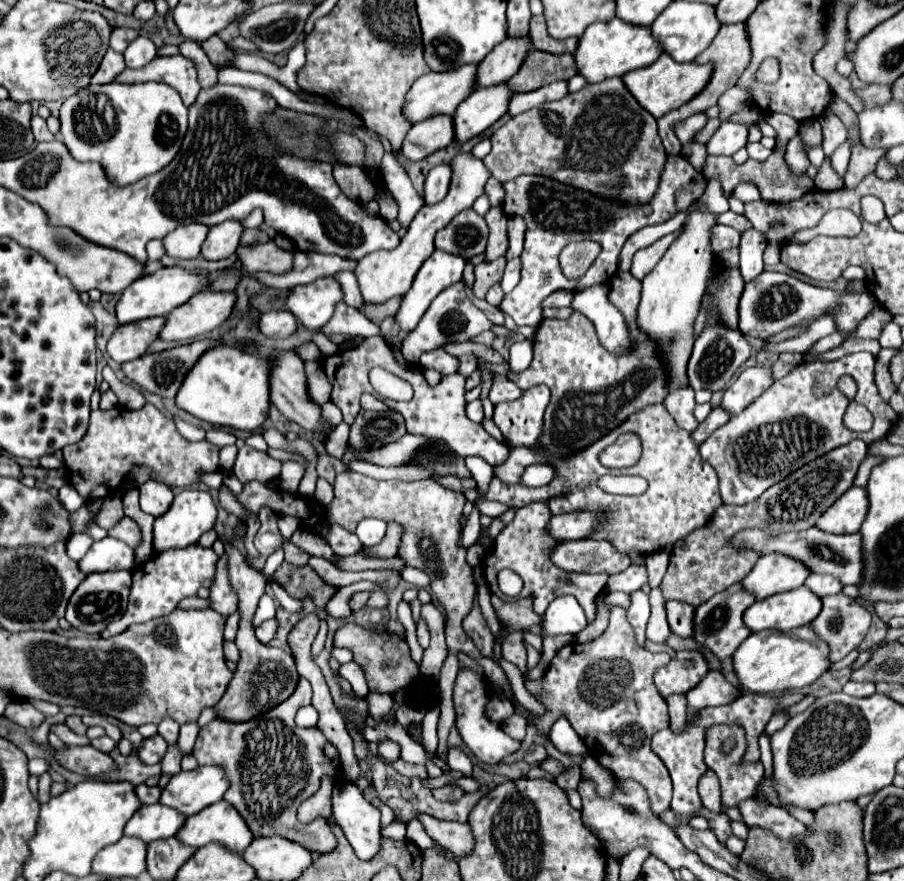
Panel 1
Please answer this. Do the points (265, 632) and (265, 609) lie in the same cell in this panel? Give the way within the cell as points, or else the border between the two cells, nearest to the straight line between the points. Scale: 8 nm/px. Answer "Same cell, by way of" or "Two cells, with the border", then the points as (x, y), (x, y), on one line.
Two cells, with the border (255, 628), (258, 628), (264, 621), (275, 618)

